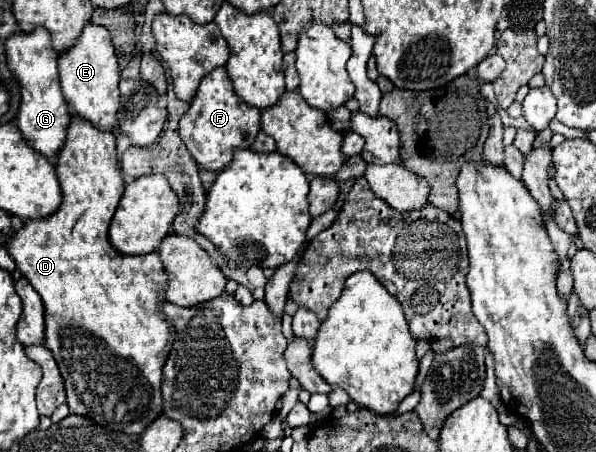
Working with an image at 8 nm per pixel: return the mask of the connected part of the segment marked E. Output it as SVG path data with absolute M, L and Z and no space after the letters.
M87 24L77 44L59 56L59 76L61 88L67 104L75 110L77 116L91 122L95 128L103 132L117 130L117 110L119 110L119 64L115 56L115 48L111 44L111 36L105 28Z

